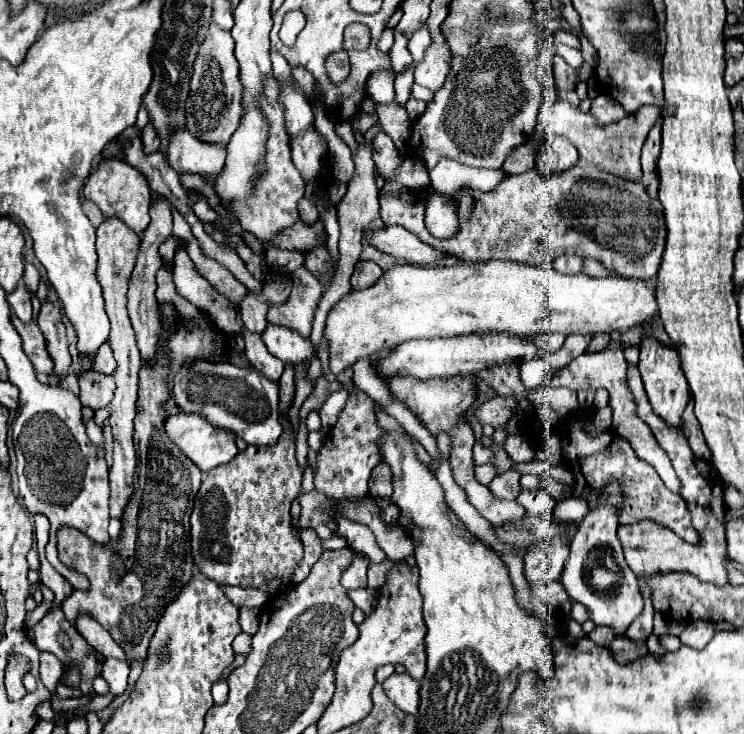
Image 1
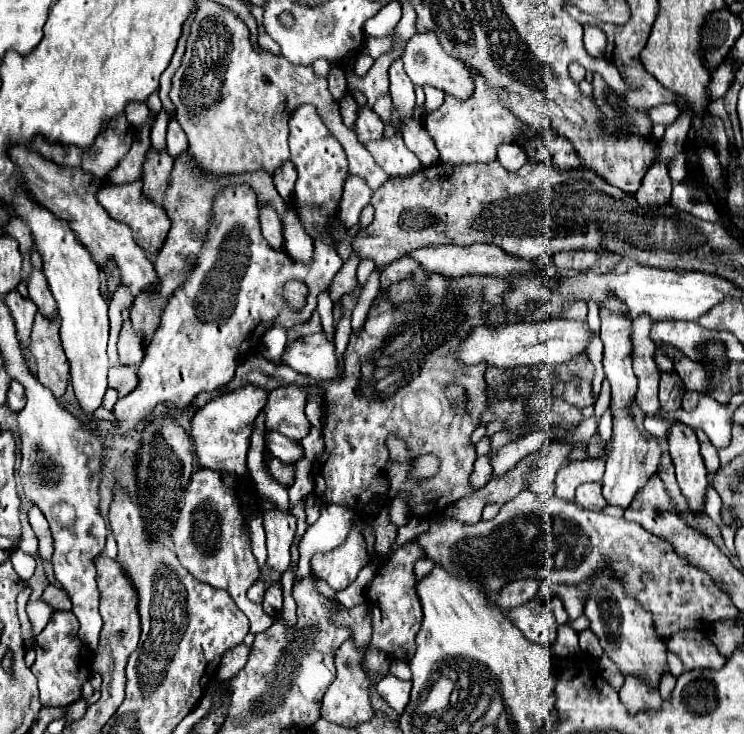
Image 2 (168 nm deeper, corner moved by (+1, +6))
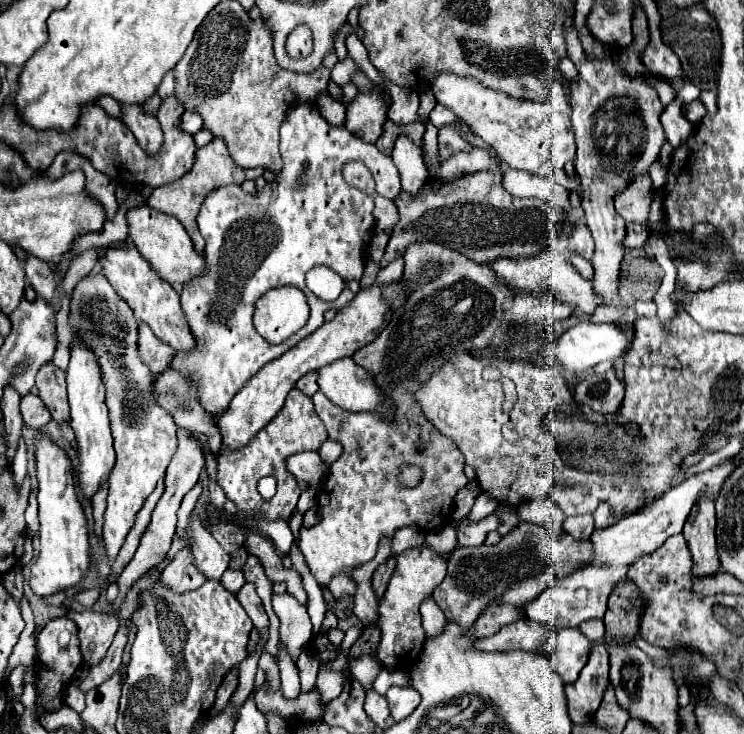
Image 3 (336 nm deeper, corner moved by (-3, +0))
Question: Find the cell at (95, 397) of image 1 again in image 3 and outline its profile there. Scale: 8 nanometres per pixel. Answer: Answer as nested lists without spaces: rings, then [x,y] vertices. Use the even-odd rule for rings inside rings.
[[[168,368],[164,374],[156,376],[154,394],[158,404],[172,412],[178,427],[204,434],[210,452],[218,456],[218,448],[222,444],[220,430],[216,428],[218,416],[200,408],[200,400],[196,400],[196,392],[192,392],[192,384],[188,384],[184,376]]]

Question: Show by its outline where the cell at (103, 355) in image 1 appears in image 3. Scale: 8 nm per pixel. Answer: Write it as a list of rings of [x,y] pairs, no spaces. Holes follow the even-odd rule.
[[[140,324],[138,350],[140,350],[140,358],[146,362],[146,366],[154,374],[156,372],[164,372],[170,366],[172,356],[174,356],[172,348],[168,348],[164,342],[160,342],[146,324]]]

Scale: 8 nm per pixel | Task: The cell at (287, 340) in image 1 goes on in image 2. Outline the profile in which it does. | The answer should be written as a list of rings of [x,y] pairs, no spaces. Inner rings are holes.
[[[324,332],[300,336],[294,342],[286,344],[282,360],[296,372],[314,380],[338,376],[334,344],[326,338]]]

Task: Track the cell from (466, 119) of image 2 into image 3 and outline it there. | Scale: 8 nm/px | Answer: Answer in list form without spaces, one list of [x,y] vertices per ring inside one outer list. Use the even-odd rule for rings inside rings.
[[[452,126],[440,128],[438,132],[438,152],[440,152],[440,160],[448,160],[452,154],[460,152],[460,150],[472,150],[472,146],[460,136],[460,132]]]

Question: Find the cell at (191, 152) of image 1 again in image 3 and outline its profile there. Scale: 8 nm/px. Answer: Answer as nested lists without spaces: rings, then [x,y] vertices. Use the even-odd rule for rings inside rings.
[[[100,96],[100,98],[96,98],[96,104],[100,104],[110,116],[120,118],[120,104],[112,96]]]

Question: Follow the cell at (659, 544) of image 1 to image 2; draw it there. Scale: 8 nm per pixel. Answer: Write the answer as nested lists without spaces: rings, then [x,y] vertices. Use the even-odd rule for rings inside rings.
[[[627,676],[624,680],[624,686],[620,688],[620,700],[628,706],[630,714],[636,714],[642,708],[660,708],[660,692],[656,690],[648,690],[648,686],[644,686],[644,682],[640,682],[640,678]]]

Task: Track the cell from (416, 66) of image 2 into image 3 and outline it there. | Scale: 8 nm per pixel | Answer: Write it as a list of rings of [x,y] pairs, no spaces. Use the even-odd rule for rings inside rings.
[[[558,70],[554,72],[554,82],[548,86],[548,96],[540,102],[512,98],[504,92],[486,88],[476,78],[462,78],[456,74],[440,74],[432,82],[430,90],[434,92],[438,104],[450,108],[462,122],[466,122],[470,130],[490,144],[510,168],[550,178],[570,190],[576,186],[564,172],[564,164],[574,158],[576,144],[570,124],[572,108],[564,98],[562,76]]]

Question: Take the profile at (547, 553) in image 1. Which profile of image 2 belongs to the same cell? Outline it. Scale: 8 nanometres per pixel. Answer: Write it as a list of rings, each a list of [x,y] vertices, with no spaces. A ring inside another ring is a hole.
[[[524,578],[524,580],[516,580],[516,582],[508,582],[508,586],[504,586],[504,590],[500,590],[500,598],[496,600],[496,604],[502,608],[502,610],[510,610],[514,606],[520,606],[528,600],[532,600],[538,590],[540,590],[540,580],[530,580],[530,578]]]

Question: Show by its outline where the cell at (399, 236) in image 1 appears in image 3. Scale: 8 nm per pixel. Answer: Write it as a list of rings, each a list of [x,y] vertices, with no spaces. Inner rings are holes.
[[[558,234],[554,238],[548,238],[546,250],[540,252],[538,256],[524,259],[500,258],[492,262],[492,268],[500,280],[504,280],[520,290],[528,290],[528,292],[536,292],[536,294],[554,290],[556,294],[560,294],[560,298],[566,304],[574,304],[574,308],[592,316],[598,308],[604,306],[604,300],[600,300],[600,296],[596,296],[596,292],[592,288],[592,280],[584,280],[580,276],[580,272],[570,264],[568,243],[566,237]]]

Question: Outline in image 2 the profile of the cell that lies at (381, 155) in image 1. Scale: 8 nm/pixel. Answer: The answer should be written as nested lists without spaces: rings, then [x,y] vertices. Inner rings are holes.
[[[366,106],[366,108],[360,108],[354,132],[362,144],[372,142],[372,140],[380,140],[380,138],[384,138],[384,124],[378,118],[378,114]]]

